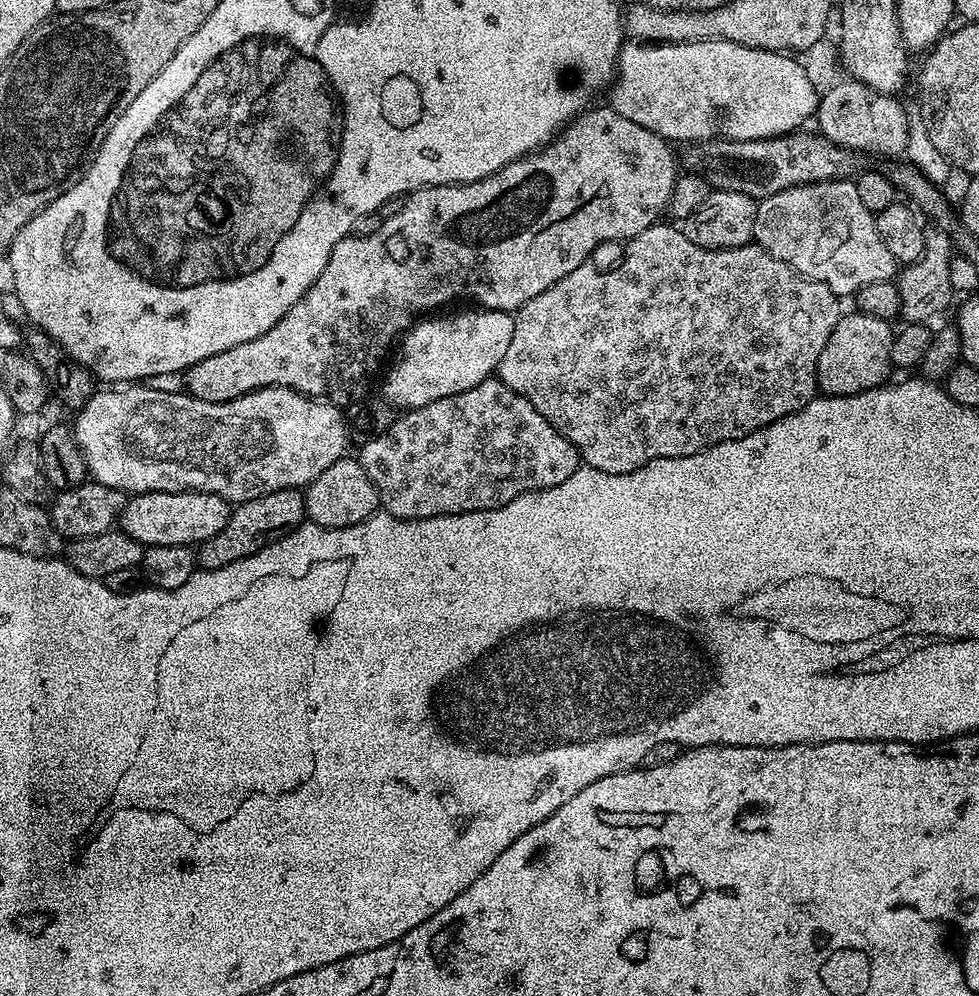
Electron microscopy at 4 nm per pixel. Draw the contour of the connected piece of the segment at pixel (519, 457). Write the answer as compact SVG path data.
M489 378L470 390L462 390L462 394L450 394L450 398L438 398L438 402L430 402L421 408L413 408L397 415L396 421L386 431L363 441L364 449L358 453L360 464L366 470L370 482L380 495L380 508L389 512L396 520L425 520L431 516L453 516L463 512L481 512L487 508L497 508L514 498L518 498L522 492L541 492L543 488L558 486L558 482L566 482L570 474L574 474L582 466L580 452L566 439L561 432L554 430L550 422L522 394L510 390L499 378Z

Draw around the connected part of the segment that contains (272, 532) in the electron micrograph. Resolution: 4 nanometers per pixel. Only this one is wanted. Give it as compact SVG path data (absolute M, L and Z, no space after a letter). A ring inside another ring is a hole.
M283 488L244 500L229 511L226 526L218 530L218 534L206 538L195 549L199 567L218 570L222 566L230 566L230 562L238 562L238 558L265 548L273 537L279 538L294 531L305 523L305 520L304 492L298 488Z

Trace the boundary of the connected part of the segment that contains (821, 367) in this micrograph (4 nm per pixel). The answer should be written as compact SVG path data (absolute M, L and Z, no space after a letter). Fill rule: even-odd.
M859 310L841 315L834 326L822 354L818 358L816 382L819 391L826 396L856 396L871 388L879 388L893 371L892 349L893 325L887 320L871 316Z

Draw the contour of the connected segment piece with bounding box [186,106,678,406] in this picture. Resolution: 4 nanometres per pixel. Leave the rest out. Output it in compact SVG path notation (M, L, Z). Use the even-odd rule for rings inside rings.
M596 106L587 112L580 113L545 148L502 166L502 170L498 170L478 182L443 184L442 186L418 189L401 203L405 204L393 216L390 214L384 216L382 226L378 226L378 230L365 236L350 234L342 242L338 242L338 246L334 246L334 250L330 254L330 262L326 262L326 270L322 270L322 274L318 274L314 286L310 286L310 290L306 290L306 294L302 294L302 298L298 298L298 302L294 302L294 306L290 306L290 310L285 316L274 326L270 326L270 330L266 330L266 334L262 334L250 342L242 342L242 346L222 350L222 354L202 358L202 362L198 362L194 367L188 369L186 373L187 395L198 398L202 402L225 404L259 388L292 388L303 396L331 401L337 406L347 406L363 401L369 395L368 387L371 386L372 379L375 378L376 371L380 368L380 363L384 359L386 359L385 361L389 359L388 351L391 350L392 343L394 343L394 348L397 341L407 333L417 318L443 309L440 307L450 303L455 296L465 296L468 300L476 300L472 302L482 308L493 308L495 312L515 313L523 304L530 302L530 298L538 298L538 294L542 294L542 290L546 290L550 286L554 286L554 282L566 278L566 274L570 274L570 270L578 270L578 266L589 263L591 256L588 255L599 244L604 244L607 240L620 240L619 242L633 240L638 234L642 234L642 230L657 223L663 217L660 215L663 212L665 215L669 211L678 179L678 171L676 172L678 156L672 153L672 148L673 145L669 141L662 139L661 136L650 130L646 130L646 126L638 126L638 122L630 122L630 118L622 118L622 114L615 112L612 107L599 108Z

